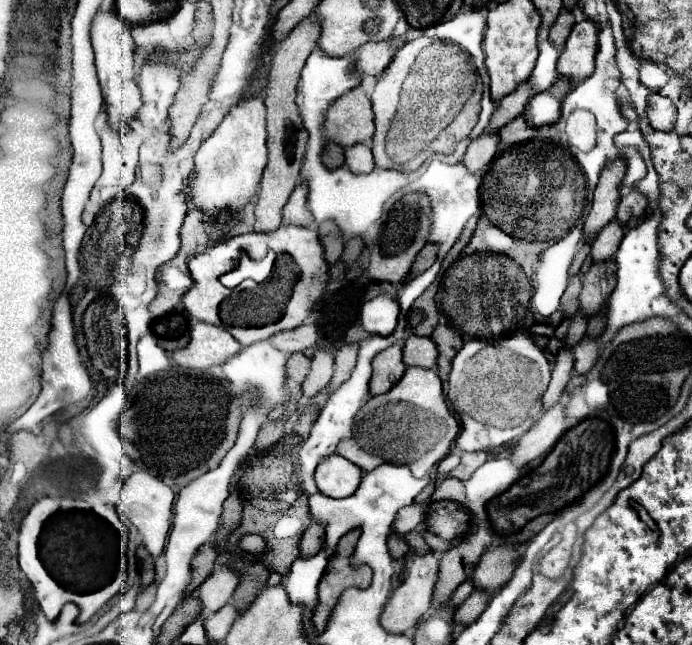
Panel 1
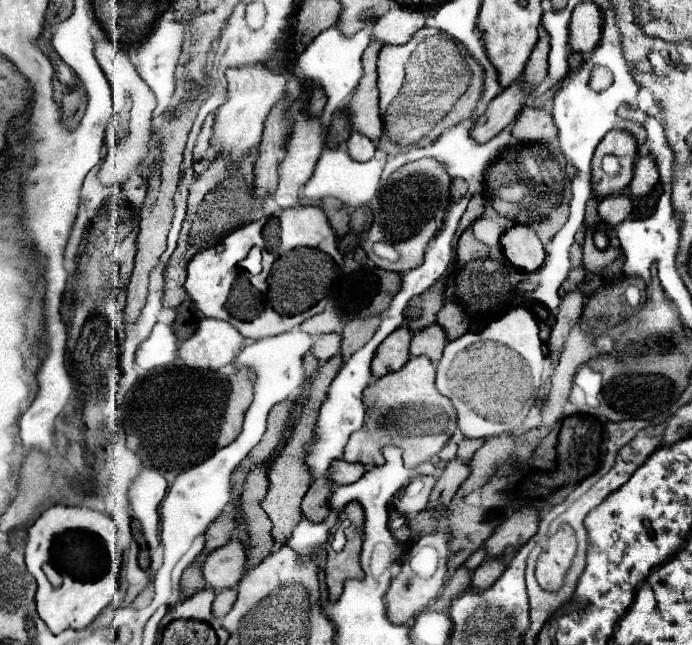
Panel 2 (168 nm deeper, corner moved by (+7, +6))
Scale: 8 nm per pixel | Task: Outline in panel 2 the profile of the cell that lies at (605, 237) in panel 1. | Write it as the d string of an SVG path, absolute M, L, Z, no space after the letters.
M619 192L619 194L609 194L605 196L601 202L599 202L599 216L605 224L609 226L615 226L619 224L621 220L625 220L629 216L633 208L633 202L631 202L631 196L629 192Z

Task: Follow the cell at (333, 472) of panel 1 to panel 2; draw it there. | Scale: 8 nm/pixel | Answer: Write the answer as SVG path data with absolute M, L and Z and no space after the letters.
M339 460L337 464L333 464L331 480L337 484L349 484L349 482L357 482L363 474L365 474L363 464L349 464L345 460Z

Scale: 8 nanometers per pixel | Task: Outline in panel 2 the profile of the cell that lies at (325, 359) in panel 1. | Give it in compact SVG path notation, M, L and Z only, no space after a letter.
M321 334L317 336L311 352L321 360L327 362L329 358L333 358L333 354L337 354L341 348L341 334Z

